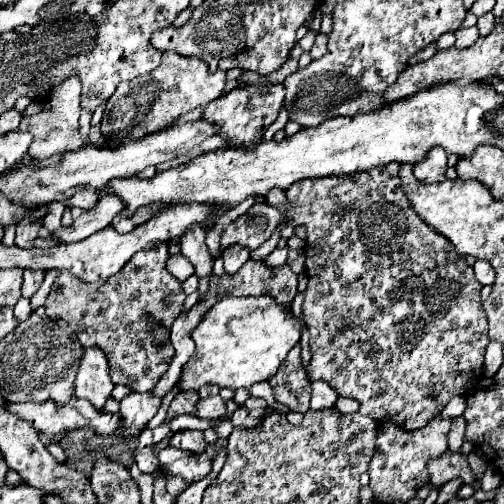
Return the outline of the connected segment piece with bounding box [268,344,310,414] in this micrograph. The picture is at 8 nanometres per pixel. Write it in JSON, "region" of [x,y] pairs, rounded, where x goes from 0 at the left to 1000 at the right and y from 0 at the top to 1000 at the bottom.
{"region":[[[595,683],[579,690],[548,746],[540,746],[532,758],[540,766],[548,798],[571,806],[579,817],[603,821],[615,810],[615,754],[599,722],[595,694],[599,694]]]}

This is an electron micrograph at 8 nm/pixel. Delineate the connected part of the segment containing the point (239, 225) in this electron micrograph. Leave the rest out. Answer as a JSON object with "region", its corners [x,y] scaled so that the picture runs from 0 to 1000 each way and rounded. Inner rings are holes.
{"region":[[[512,397],[500,413],[492,413],[488,425],[468,433],[440,456],[437,492],[448,496],[460,484],[476,484],[488,488],[492,496],[504,496],[544,464],[556,440],[560,440],[556,417],[528,405],[524,397]]]}

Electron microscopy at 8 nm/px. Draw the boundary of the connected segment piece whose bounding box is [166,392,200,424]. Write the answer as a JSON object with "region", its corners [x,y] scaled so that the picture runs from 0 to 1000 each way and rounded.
{"region":[[[353,778],[333,810],[333,821],[329,821],[329,841],[341,837],[341,829],[357,825],[357,821],[389,821],[389,798],[397,794],[393,778]]]}

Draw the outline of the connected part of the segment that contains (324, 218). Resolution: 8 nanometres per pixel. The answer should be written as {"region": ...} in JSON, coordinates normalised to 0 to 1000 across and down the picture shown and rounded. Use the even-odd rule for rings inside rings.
{"region":[[[766,325],[762,333],[746,333],[746,341],[706,341],[706,349],[683,349],[683,357],[667,357],[663,349],[651,349],[651,357],[595,357],[595,365],[579,365],[571,373],[567,393],[567,440],[575,448],[603,448],[611,456],[607,472],[607,544],[611,544],[611,575],[603,587],[599,619],[603,635],[611,635],[615,651],[615,694],[619,694],[619,758],[627,754],[647,754],[671,786],[702,790],[714,802],[714,821],[730,825],[746,837],[758,833],[782,833],[794,849],[802,853],[833,853],[841,849],[857,829],[865,829],[877,810],[889,802],[897,786],[921,782],[929,786],[933,778],[948,774],[960,730],[960,694],[972,679],[968,671],[968,631],[956,611],[952,595],[952,575],[956,563],[940,552],[940,532],[925,524],[921,508],[913,508],[897,484],[873,468],[869,460],[857,460],[841,437],[817,421],[817,409],[810,405],[810,393],[802,389],[794,373],[794,349],[790,349],[794,329],[790,325]]]}

